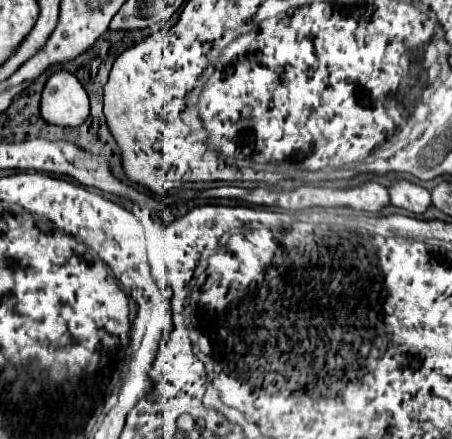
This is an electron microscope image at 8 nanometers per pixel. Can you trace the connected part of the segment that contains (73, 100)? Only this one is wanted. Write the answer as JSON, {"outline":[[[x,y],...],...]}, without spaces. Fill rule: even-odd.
{"outline":[[[66,71],[52,75],[42,91],[40,115],[50,125],[80,127],[90,115],[90,101],[80,81]]]}

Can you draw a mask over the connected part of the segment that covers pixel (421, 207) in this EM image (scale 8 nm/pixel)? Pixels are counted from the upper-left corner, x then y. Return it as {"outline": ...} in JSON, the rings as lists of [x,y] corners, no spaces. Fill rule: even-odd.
{"outline":[[[398,181],[388,191],[390,191],[392,205],[396,205],[400,209],[406,209],[406,211],[412,211],[416,215],[426,213],[428,207],[432,205],[430,193],[424,187],[408,183],[408,181]]]}

